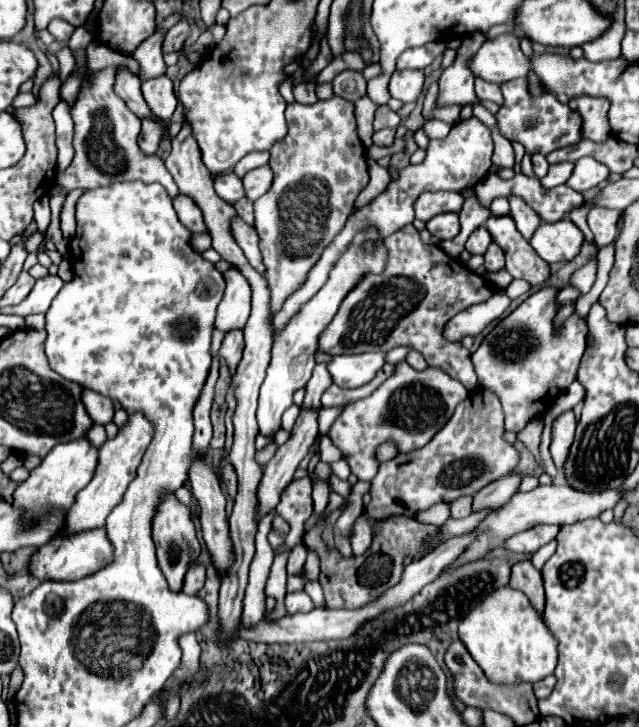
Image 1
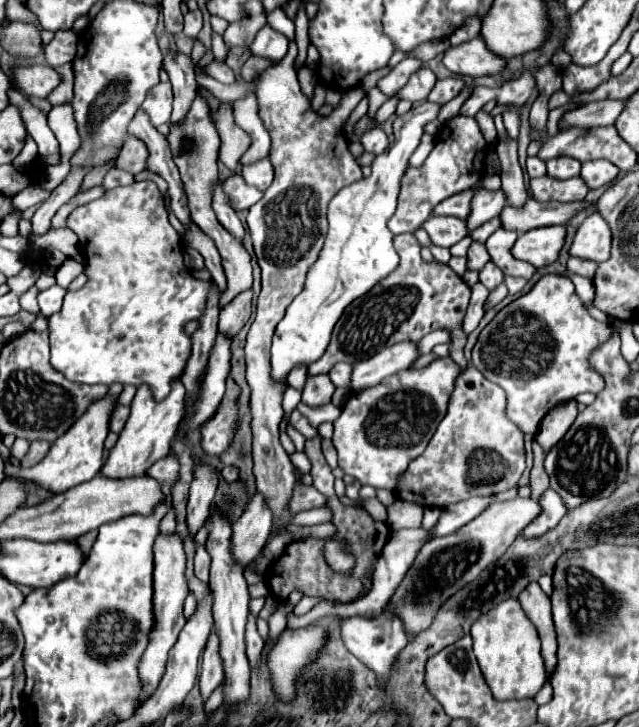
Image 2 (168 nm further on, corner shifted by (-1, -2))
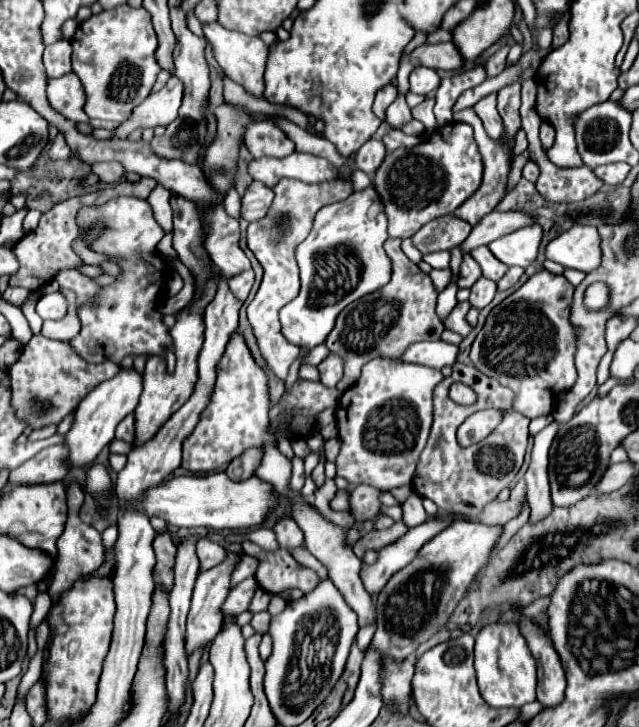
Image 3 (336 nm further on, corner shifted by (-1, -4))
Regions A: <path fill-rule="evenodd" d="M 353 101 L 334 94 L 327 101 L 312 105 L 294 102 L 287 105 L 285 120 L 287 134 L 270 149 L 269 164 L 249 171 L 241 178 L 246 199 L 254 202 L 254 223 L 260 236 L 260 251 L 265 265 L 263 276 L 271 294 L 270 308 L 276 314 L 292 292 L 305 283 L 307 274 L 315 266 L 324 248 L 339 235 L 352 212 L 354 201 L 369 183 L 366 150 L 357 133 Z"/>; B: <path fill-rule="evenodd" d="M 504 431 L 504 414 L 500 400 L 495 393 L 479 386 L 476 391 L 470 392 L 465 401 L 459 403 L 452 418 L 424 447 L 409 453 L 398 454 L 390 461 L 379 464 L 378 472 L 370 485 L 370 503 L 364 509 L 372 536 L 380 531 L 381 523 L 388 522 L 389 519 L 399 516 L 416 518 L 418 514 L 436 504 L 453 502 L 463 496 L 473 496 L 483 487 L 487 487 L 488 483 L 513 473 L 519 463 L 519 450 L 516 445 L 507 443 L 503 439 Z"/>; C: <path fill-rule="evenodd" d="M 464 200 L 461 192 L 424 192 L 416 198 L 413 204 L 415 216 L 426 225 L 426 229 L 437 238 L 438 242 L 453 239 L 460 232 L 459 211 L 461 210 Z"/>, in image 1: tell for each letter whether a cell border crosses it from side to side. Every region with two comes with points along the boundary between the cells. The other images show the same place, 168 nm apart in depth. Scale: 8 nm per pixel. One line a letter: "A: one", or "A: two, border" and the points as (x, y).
A: two, border (269, 164), (273, 175), (271, 185), (253, 201)
B: one
C: two, border (458, 212), (440, 212), (432, 216), (425, 223)

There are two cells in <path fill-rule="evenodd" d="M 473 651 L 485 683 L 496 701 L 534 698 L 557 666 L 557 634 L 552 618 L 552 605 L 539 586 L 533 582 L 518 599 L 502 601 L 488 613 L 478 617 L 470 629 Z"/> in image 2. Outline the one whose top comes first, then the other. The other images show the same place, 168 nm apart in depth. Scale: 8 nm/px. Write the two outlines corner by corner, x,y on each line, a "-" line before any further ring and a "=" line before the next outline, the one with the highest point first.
533,582
521,592
518,600
523,611
537,629
537,634
539,634
541,655
547,672
546,682
550,682
550,674
553,674
554,666
557,666
558,660
557,634
552,618
550,597
542,591
539,583
=
515,598
502,601
478,617
470,629
473,651
485,683
496,701
534,698
546,683
547,672
541,655
537,629

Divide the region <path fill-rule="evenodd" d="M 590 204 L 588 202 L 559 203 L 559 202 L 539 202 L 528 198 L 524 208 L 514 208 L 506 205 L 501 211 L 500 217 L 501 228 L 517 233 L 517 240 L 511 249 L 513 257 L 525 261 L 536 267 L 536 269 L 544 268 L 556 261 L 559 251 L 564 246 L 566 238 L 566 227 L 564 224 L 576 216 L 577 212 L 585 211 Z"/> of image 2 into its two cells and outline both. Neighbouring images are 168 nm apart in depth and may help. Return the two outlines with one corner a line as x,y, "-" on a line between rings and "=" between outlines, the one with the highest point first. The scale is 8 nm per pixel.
528,198
524,208
514,208
506,205
501,211
501,228
521,234
531,229
553,225
564,225
569,219
576,216
577,212
585,211
588,202
559,203
539,202
=
564,225
531,229
518,234
511,249
513,257
536,267
544,268
556,261
566,238

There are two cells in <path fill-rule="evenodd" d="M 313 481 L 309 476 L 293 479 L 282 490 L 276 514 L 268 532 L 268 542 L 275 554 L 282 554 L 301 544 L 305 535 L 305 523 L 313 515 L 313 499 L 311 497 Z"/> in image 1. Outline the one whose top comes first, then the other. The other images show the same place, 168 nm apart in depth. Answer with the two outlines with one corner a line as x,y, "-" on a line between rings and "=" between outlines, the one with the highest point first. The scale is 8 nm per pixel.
309,476
302,479
293,479
290,484
282,490
279,503
276,504
276,514
285,519
290,531
286,536
284,545
275,550
275,554
282,554
292,550
295,545
301,544
305,535
305,523
313,515
313,499
311,497
313,481
=
275,516
274,520
272,520
270,531
268,532
268,542
273,547
273,550
277,550
282,545
284,545
286,536
290,531
290,527
285,519
279,516

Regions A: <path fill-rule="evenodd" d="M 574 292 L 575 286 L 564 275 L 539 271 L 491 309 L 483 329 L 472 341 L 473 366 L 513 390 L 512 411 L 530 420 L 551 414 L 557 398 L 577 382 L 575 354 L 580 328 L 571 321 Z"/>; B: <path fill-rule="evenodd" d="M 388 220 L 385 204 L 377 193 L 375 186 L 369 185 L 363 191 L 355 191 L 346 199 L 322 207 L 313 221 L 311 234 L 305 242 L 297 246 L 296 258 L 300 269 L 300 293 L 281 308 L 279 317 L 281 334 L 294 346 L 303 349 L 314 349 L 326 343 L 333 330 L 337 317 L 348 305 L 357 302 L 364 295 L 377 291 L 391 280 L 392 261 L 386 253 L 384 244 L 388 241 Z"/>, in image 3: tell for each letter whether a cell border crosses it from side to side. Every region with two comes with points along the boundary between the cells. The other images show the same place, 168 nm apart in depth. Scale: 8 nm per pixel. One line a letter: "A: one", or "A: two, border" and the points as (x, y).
A: one
B: one

